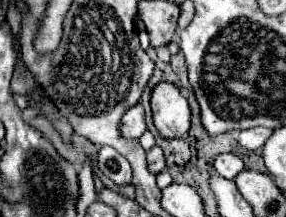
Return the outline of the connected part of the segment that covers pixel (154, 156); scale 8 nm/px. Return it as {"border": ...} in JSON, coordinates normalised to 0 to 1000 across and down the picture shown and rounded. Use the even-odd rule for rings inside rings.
{"border":[[[552,668],[510,705],[510,751],[517,751],[517,788],[538,797],[538,806],[573,788],[580,742],[573,742],[573,705],[566,705],[566,687]]]}

